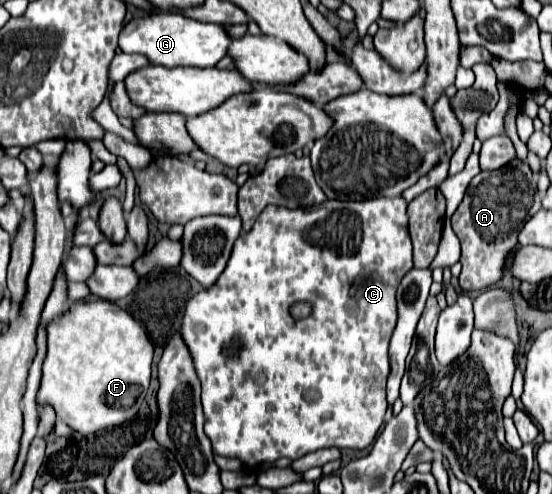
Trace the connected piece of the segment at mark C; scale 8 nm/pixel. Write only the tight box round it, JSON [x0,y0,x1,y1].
[180,195,412,469]

